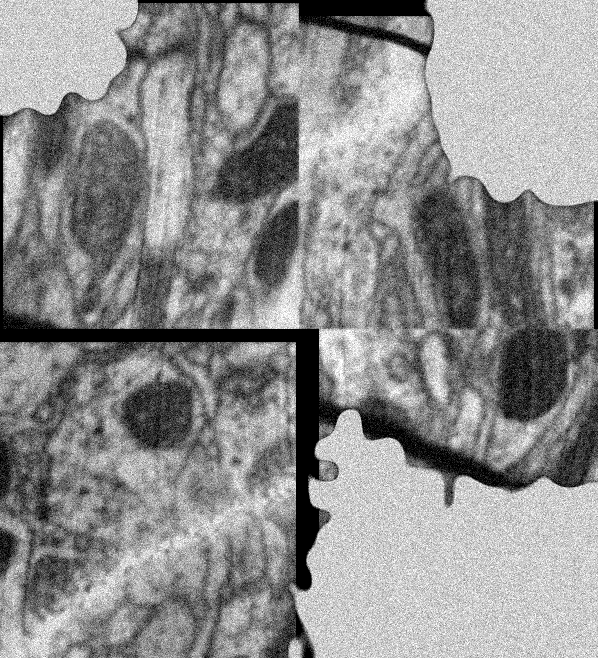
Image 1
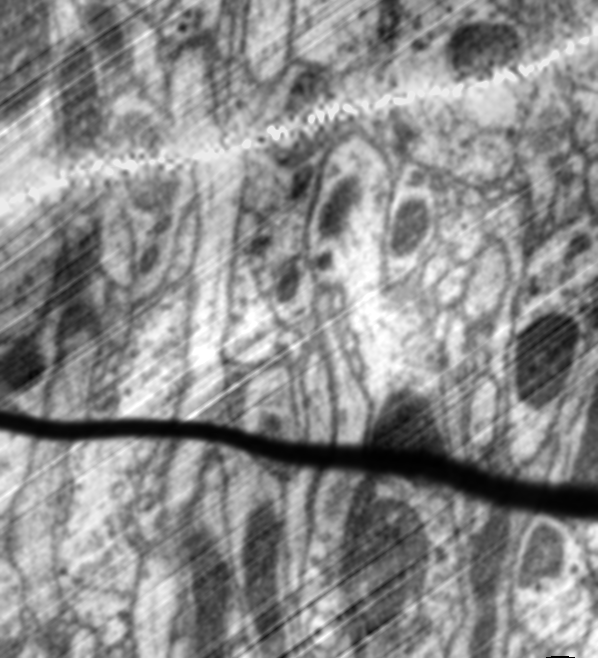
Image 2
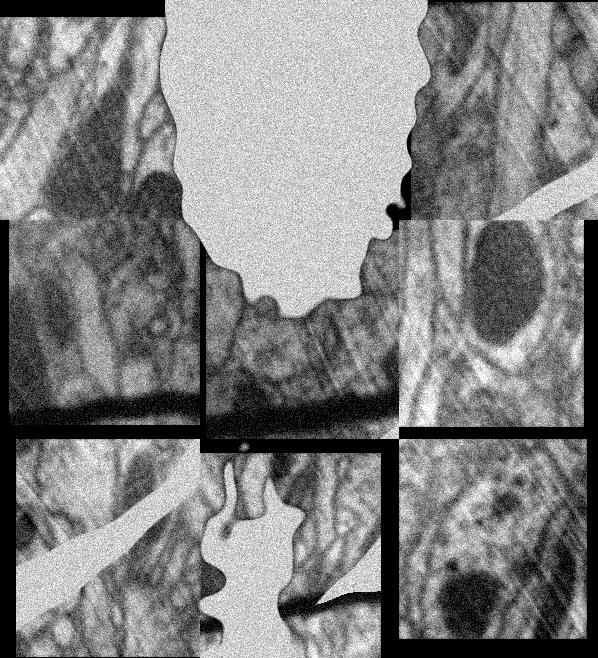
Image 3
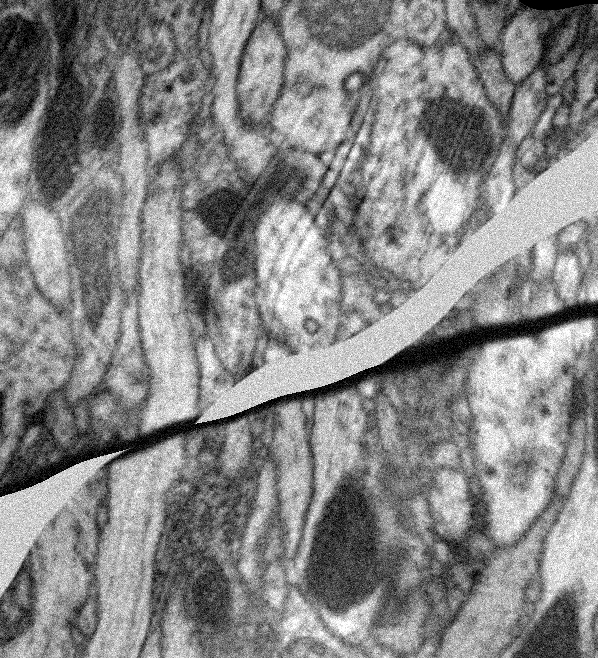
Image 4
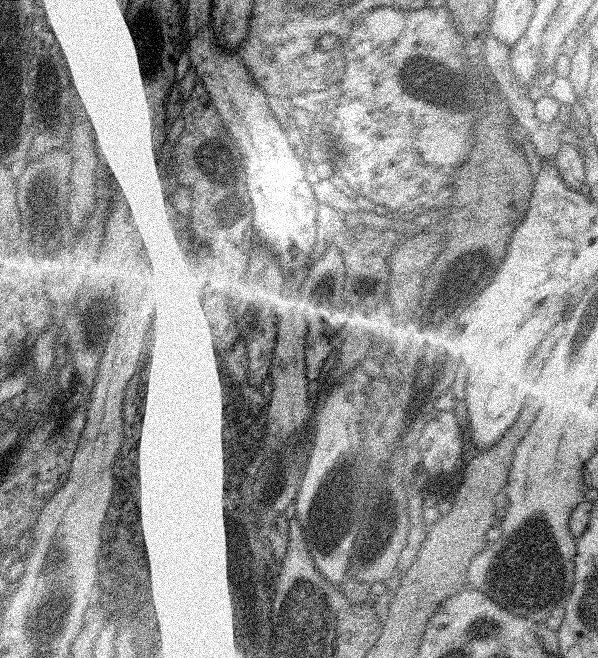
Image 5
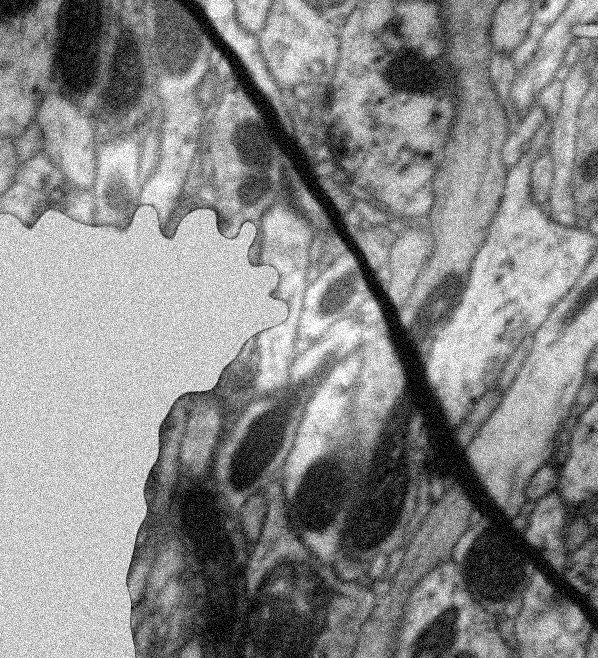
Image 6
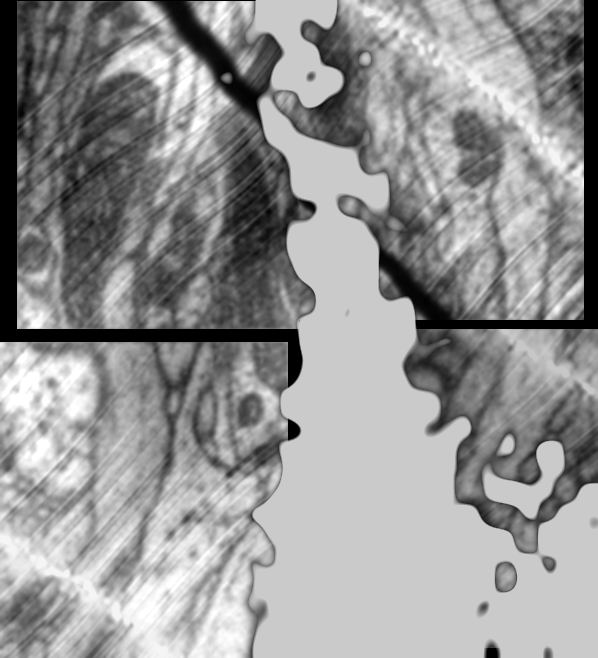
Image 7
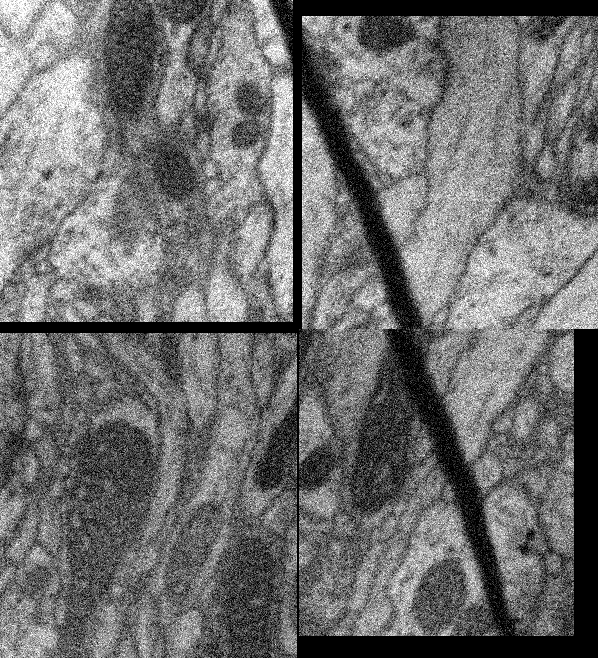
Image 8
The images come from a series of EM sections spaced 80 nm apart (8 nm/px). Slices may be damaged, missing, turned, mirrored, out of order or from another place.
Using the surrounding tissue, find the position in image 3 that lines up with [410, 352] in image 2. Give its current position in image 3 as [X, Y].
[167, 621]

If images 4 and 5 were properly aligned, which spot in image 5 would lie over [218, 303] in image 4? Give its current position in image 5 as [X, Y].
[214, 241]

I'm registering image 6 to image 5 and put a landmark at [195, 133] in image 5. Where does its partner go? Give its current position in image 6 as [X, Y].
[234, 108]

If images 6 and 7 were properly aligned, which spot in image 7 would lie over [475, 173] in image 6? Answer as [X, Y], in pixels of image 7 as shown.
[139, 436]

